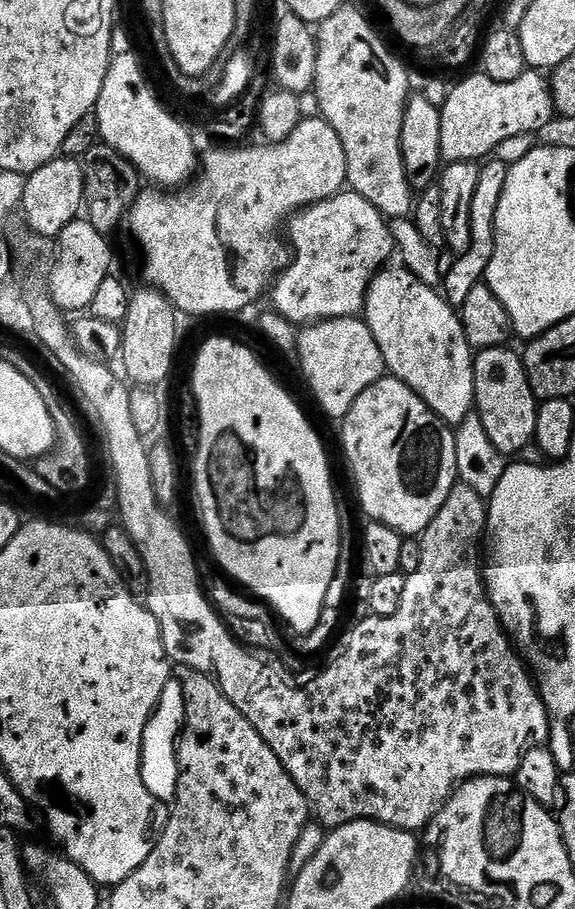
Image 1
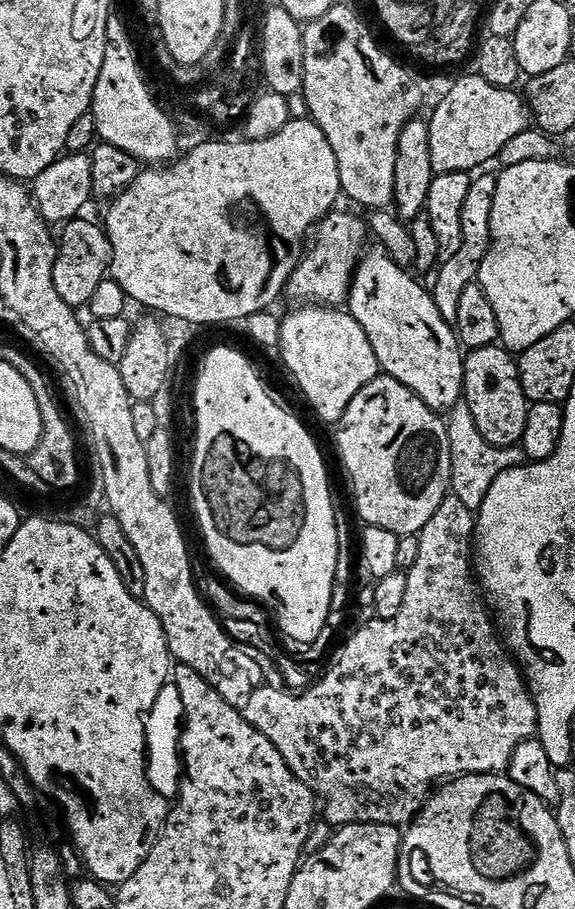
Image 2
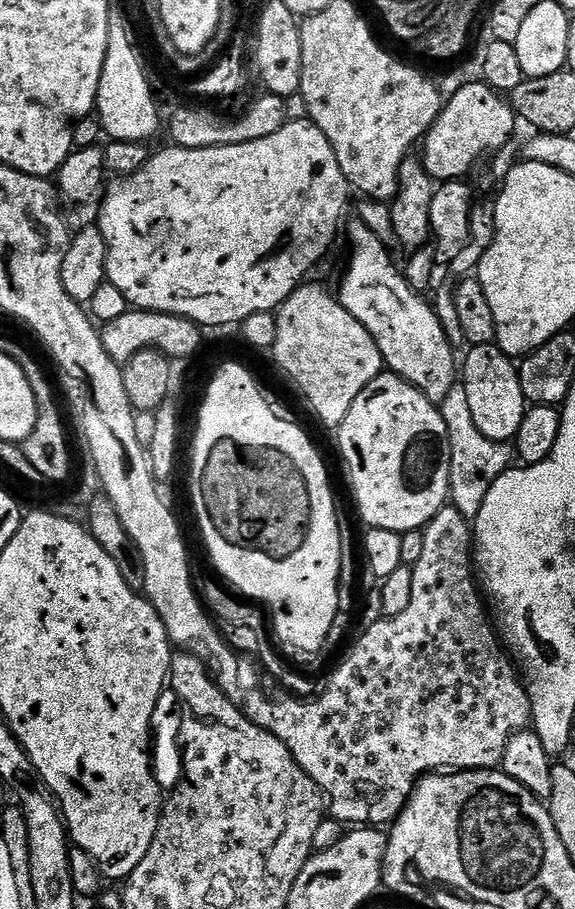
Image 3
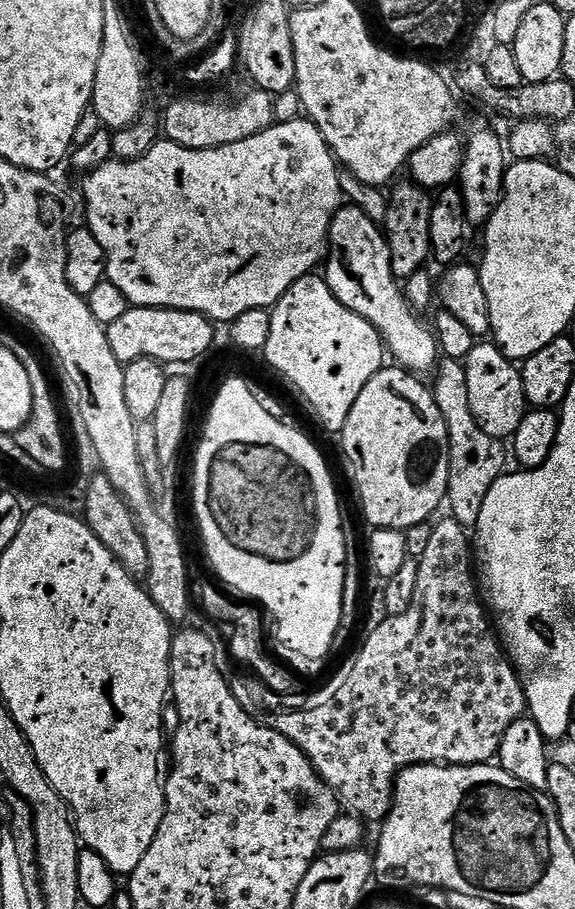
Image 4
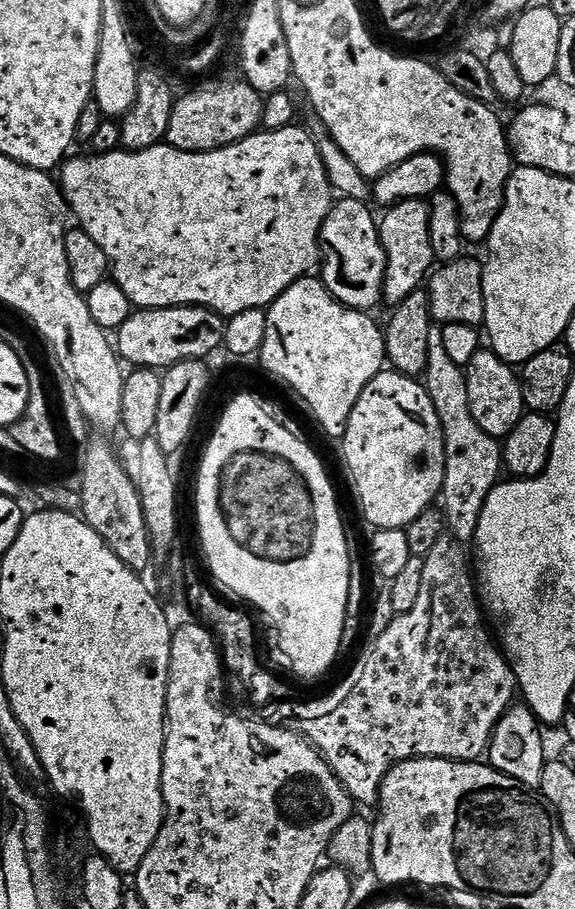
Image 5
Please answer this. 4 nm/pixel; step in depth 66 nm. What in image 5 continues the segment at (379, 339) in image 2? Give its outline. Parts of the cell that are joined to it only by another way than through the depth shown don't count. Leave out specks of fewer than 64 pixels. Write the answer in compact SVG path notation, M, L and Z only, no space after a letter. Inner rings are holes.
M341 199L333 203L330 214L320 231L320 248L322 249L322 260L324 256L324 273L322 279L328 292L340 304L347 308L359 308L361 310L372 310L377 303L381 303L384 295L384 271L386 270L386 258L380 241L380 229L377 217L372 217L369 205L362 200Z

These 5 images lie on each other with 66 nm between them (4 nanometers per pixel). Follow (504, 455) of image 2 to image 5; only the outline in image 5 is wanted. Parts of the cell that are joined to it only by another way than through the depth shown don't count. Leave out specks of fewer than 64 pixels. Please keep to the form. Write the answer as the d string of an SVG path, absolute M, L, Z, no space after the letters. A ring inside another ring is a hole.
M433 330L430 334L430 354L422 380L430 394L430 402L434 402L434 410L438 410L438 422L442 422L446 446L442 493L444 522L451 539L468 546L476 539L486 498L502 480L502 444L497 437L486 434L478 422L474 422L474 414L470 414L470 394L466 394L466 371L447 356L439 330Z

